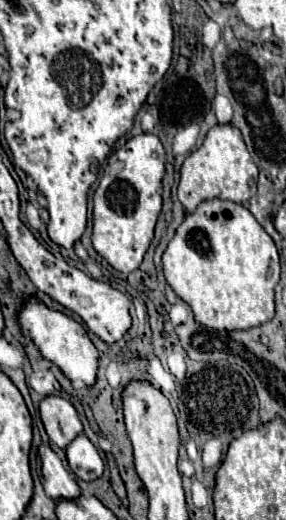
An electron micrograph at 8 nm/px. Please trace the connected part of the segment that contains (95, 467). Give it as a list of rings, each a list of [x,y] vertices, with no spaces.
[[[80,435],[80,439],[72,441],[72,447],[68,447],[66,457],[70,469],[82,481],[96,481],[104,473],[104,461],[86,435]]]

